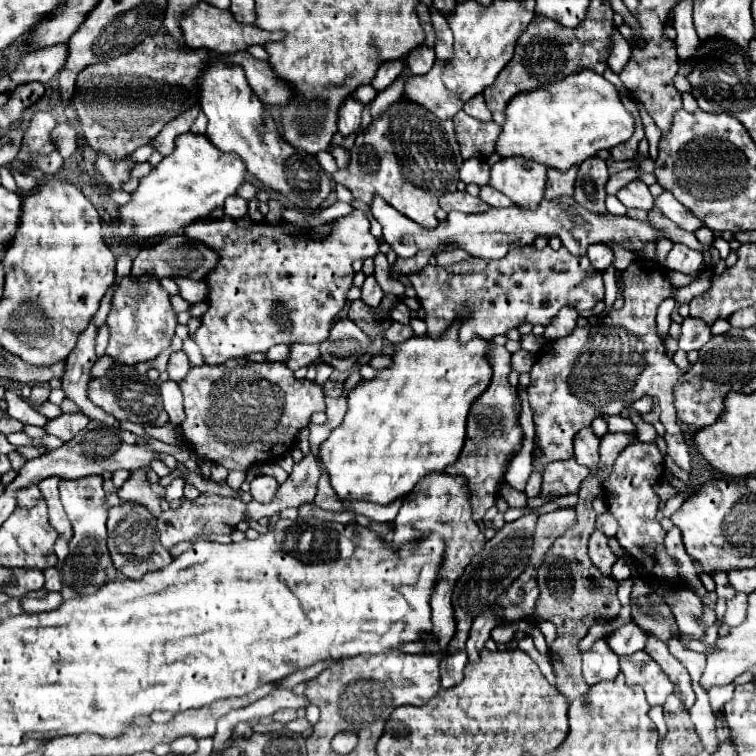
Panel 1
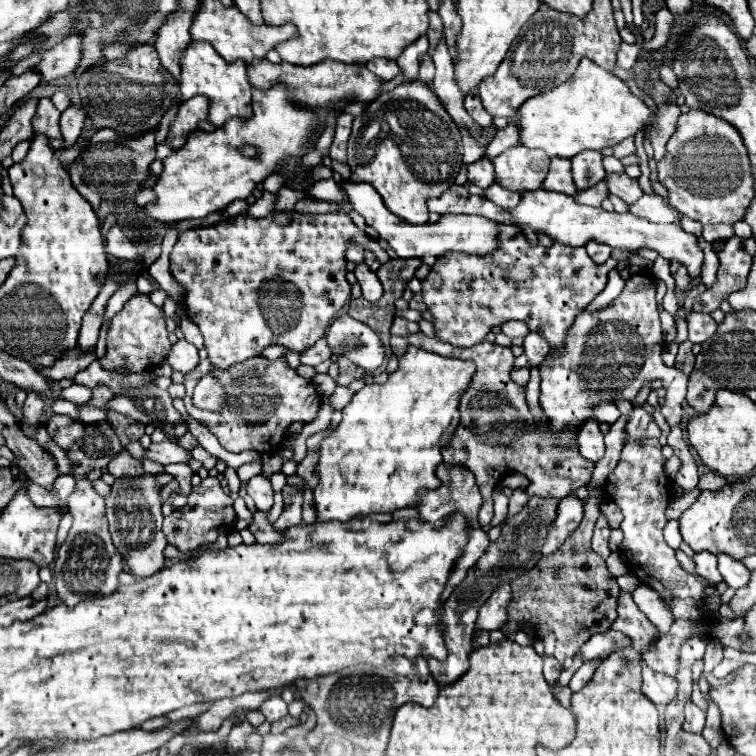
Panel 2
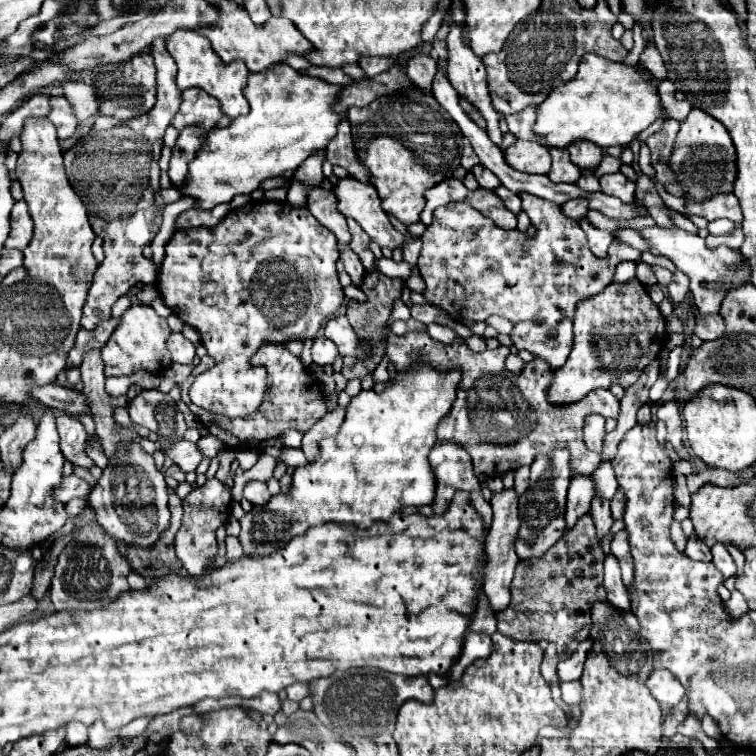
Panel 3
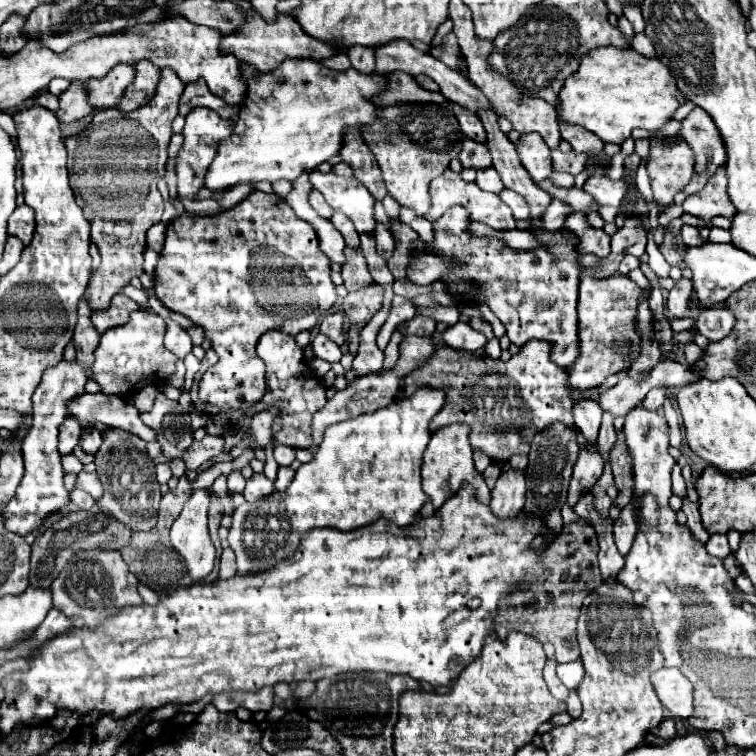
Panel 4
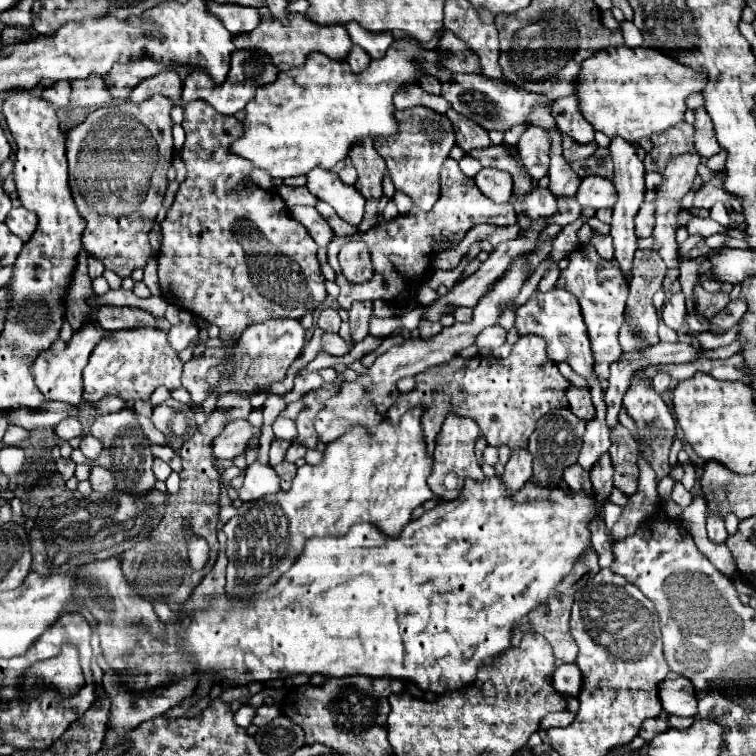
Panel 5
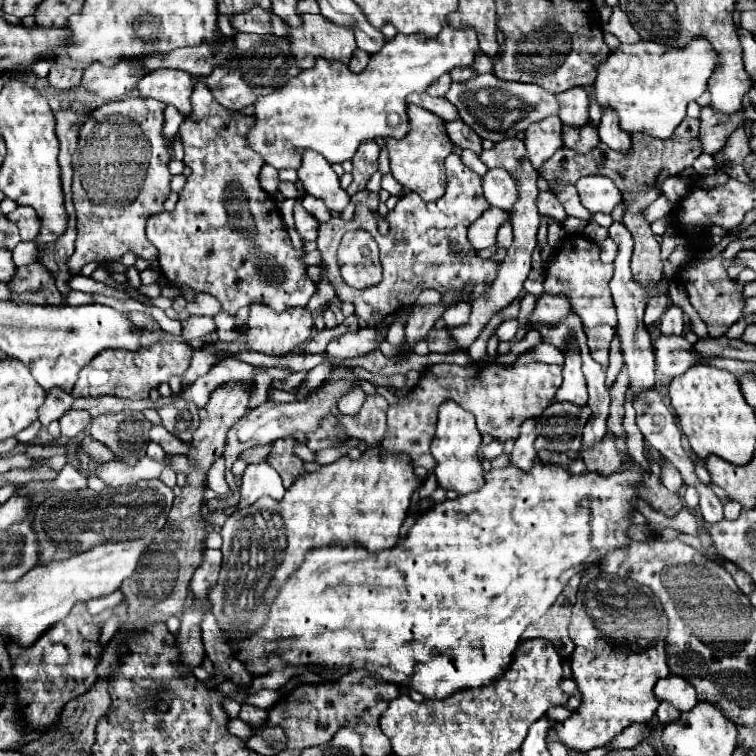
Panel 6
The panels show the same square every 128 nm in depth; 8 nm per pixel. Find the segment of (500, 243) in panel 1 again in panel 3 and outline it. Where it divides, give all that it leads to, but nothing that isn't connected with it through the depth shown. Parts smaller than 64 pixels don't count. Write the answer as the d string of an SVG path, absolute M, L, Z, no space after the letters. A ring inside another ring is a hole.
M348 176L338 180L332 186L332 192L336 196L338 210L346 218L354 218L370 236L370 240L390 250L404 244L406 236L396 232L388 222L388 216L380 204L380 196L376 196L376 188L372 188L372 184L364 184ZM654 226L654 228L644 228L640 234L642 234L642 238L648 238L662 256L672 260L676 264L676 268L682 270L690 278L690 282L692 282L690 292L694 298L694 306L698 308L700 314L712 314L712 312L720 310L720 304L722 304L724 296L728 294L726 284L730 284L732 288L738 288L744 282L748 282L746 256L742 256L740 252L736 252L728 246L708 248L704 238L700 238L698 234L688 234L680 228L666 230L666 228Z

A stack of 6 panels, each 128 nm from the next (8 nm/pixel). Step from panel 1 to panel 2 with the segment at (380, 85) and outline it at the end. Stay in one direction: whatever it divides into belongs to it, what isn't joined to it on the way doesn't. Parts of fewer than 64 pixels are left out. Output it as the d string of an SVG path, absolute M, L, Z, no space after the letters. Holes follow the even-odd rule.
M370 60L366 66L368 66L370 72L374 72L384 82L392 80L398 74L398 70L400 70L394 60Z

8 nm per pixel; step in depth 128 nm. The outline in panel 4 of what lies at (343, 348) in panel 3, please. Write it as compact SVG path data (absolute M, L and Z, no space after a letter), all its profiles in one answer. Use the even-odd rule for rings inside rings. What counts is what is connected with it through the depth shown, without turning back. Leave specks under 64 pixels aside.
M334 312L334 314L326 314L318 326L318 330L322 334L326 334L330 340L334 340L336 344L342 344L344 342L344 330L342 330L342 316L340 312Z

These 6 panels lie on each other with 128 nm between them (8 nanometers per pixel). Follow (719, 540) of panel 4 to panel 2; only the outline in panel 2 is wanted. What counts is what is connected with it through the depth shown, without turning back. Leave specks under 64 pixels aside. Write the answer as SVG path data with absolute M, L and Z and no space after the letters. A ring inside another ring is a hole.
M718 554L718 570L730 588L742 588L748 582L748 568L728 554Z

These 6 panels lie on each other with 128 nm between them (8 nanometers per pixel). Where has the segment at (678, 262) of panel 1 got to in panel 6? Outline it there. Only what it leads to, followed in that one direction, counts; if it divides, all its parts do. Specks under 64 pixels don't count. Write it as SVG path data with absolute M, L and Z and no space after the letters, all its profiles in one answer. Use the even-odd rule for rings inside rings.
M670 306L664 316L660 318L660 332L666 336L680 336L684 334L684 314L680 308Z

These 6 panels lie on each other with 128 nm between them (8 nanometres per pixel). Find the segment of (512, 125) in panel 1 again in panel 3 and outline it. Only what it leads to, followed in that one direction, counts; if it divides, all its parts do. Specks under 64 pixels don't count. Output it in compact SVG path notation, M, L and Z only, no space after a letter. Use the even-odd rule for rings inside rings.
M584 54L578 64L578 74L568 84L554 88L544 104L538 106L534 132L558 148L566 148L576 140L590 140L602 148L628 146L636 134L664 116L658 84L660 80L642 66L628 66L598 54Z

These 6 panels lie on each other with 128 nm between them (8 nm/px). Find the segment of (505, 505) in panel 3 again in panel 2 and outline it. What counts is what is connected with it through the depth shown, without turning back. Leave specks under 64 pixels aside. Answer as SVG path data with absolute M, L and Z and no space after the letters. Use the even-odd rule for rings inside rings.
M500 582L494 590L492 596L484 602L484 606L478 612L478 622L476 628L484 630L498 630L506 622L506 608L512 598L510 592L510 582Z

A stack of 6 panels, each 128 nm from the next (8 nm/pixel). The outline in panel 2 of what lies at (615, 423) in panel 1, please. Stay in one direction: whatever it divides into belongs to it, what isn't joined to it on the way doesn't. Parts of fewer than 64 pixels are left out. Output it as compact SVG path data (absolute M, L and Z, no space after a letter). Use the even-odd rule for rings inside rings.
M600 402L598 406L592 406L592 414L596 420L608 422L608 424L614 424L620 418L620 412L614 402Z

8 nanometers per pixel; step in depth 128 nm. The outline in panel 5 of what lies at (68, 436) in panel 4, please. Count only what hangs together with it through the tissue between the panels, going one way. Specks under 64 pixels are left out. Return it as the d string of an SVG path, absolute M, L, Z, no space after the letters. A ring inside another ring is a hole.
M66 418L66 420L62 420L62 422L54 428L54 432L56 432L62 440L70 440L70 438L76 438L76 436L82 434L82 424L80 424L78 418Z

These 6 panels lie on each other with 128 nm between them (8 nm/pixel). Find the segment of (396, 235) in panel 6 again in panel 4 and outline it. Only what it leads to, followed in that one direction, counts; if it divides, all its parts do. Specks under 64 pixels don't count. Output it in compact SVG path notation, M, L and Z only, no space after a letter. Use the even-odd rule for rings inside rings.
M450 168L442 176L432 180L430 196L432 196L432 207L430 212L424 216L430 222L436 222L452 206L464 206L468 210L468 214L470 214L470 220L484 222L484 224L488 224L488 226L492 226L496 230L512 230L512 228L516 228L516 220L512 216L512 211L500 200L498 194L484 192L474 182L464 182L462 176L458 172L454 172L454 170L450 170ZM358 246L358 250L356 248L346 248L344 254L346 254L346 264L342 266L342 276L344 276L344 284L348 286L348 290L356 292L356 290L372 286L374 280L370 278L370 272L368 272L362 256L358 256L360 246Z

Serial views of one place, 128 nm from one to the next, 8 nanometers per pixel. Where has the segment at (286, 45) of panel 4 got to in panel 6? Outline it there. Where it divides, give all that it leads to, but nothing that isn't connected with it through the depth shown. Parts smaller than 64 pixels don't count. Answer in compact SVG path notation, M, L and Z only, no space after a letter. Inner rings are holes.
M304 14L300 28L290 28L288 38L292 42L292 54L300 68L312 68L318 58L336 60L348 64L356 50L356 38L352 28L332 24L322 14Z

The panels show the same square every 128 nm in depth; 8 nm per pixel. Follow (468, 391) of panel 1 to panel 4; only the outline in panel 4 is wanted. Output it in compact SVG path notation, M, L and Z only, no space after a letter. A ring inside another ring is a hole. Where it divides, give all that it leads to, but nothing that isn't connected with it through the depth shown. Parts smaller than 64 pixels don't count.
M422 386L416 390L416 394L404 398L402 402L408 402L408 412L396 412L394 404L390 404L374 414L360 414L346 422L328 426L314 460L296 470L292 484L284 492L272 492L272 496L264 496L264 500L256 502L244 502L234 510L232 526L228 528L228 544L236 554L240 574L258 574L274 568L296 552L302 536L310 528L336 528L348 532L380 518L386 518L398 526L412 524L416 520L420 508L424 502L428 502L420 478L422 454L430 440L428 424L444 406L444 392Z

